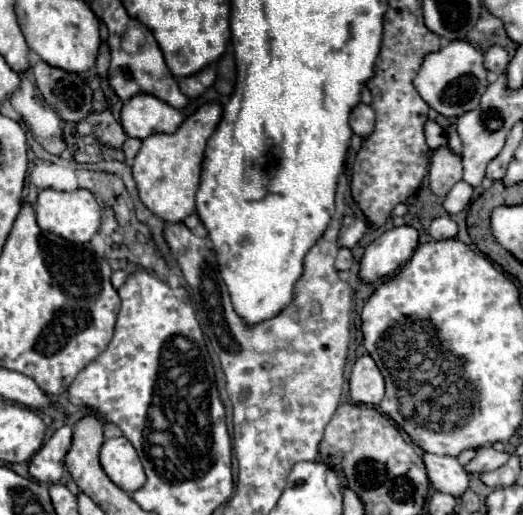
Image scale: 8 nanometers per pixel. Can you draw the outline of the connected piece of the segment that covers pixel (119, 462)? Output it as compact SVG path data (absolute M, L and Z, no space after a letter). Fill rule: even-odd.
M109 438L101 446L101 466L105 474L125 492L135 492L145 484L145 472L133 444L125 438Z

